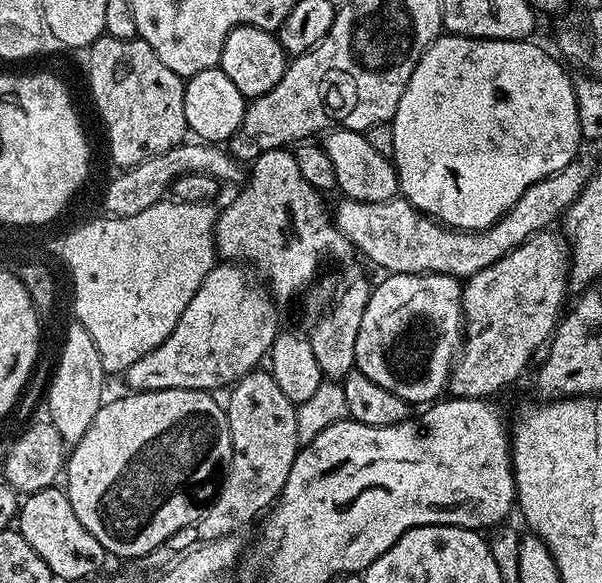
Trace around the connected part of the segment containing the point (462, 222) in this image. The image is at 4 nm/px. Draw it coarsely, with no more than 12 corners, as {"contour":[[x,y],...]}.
{"contour":[[440,34],[390,121],[402,199],[493,226],[580,155],[572,77]]}

